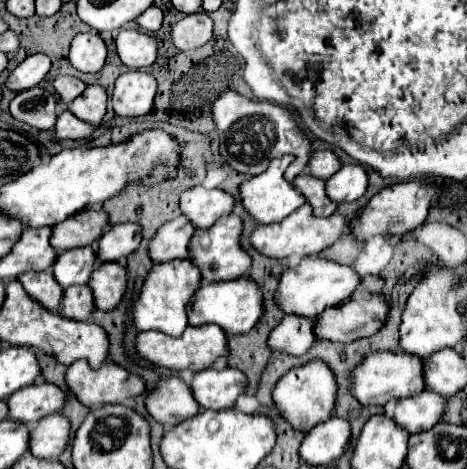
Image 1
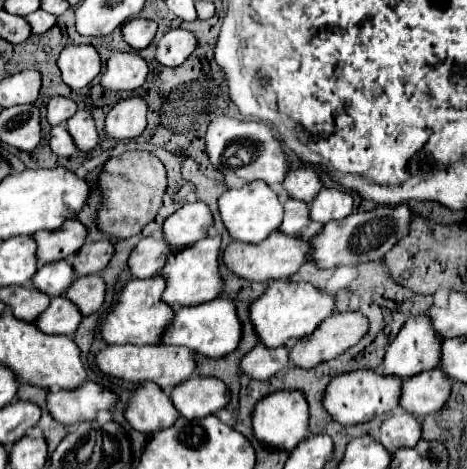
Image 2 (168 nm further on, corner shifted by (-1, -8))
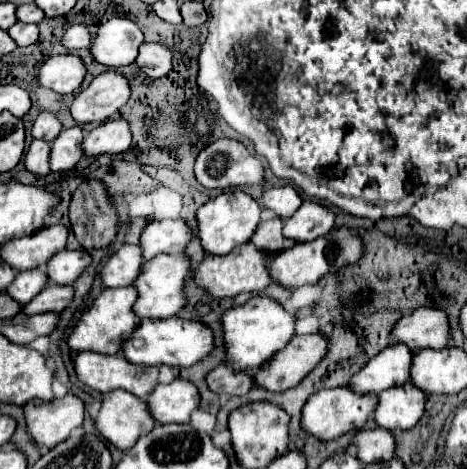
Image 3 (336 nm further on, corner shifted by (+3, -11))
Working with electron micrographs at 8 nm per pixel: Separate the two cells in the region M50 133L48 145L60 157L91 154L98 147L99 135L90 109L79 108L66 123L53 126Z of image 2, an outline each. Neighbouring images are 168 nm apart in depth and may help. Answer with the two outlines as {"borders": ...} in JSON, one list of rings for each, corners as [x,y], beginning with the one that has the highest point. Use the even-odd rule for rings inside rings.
{"borders":[[[[79,108],[66,121],[66,127],[80,154],[91,154],[98,147],[99,135],[90,109]]],[[[66,123],[55,125],[50,130],[51,139],[48,141],[51,151],[60,157],[74,157],[80,154],[72,136],[70,136]]]]}

